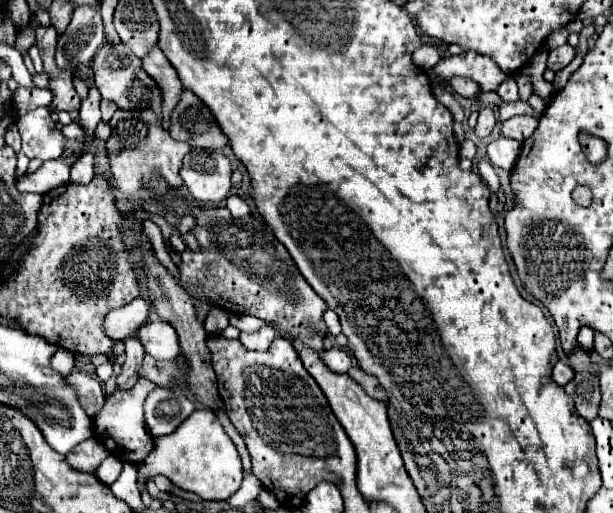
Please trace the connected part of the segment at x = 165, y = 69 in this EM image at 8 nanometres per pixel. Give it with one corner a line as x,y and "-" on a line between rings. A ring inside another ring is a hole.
156,46
144,60
144,70
150,74
150,78
160,86
162,92
162,102
164,102
164,114
162,114
162,126
168,128
170,126
170,116
172,110
176,108
176,104
180,102
180,94
182,94
182,84
180,78
174,70
174,66
168,62
168,58
164,56
164,52

